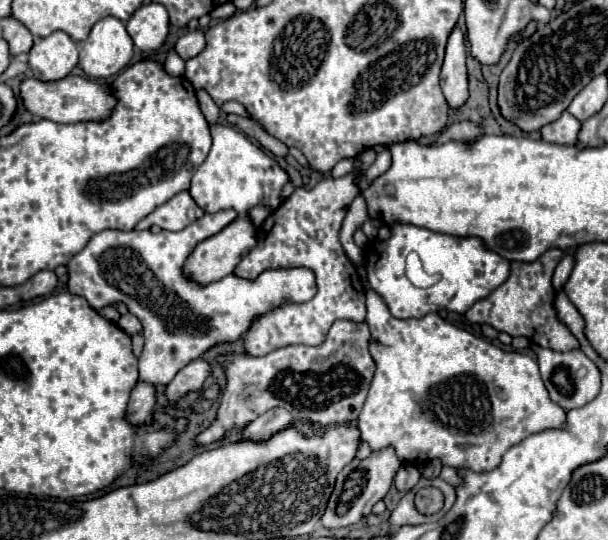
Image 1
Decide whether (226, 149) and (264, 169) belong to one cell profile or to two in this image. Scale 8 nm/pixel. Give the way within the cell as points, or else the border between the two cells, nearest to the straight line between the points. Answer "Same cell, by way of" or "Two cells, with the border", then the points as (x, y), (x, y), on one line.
Same cell, by way of (248, 155)

